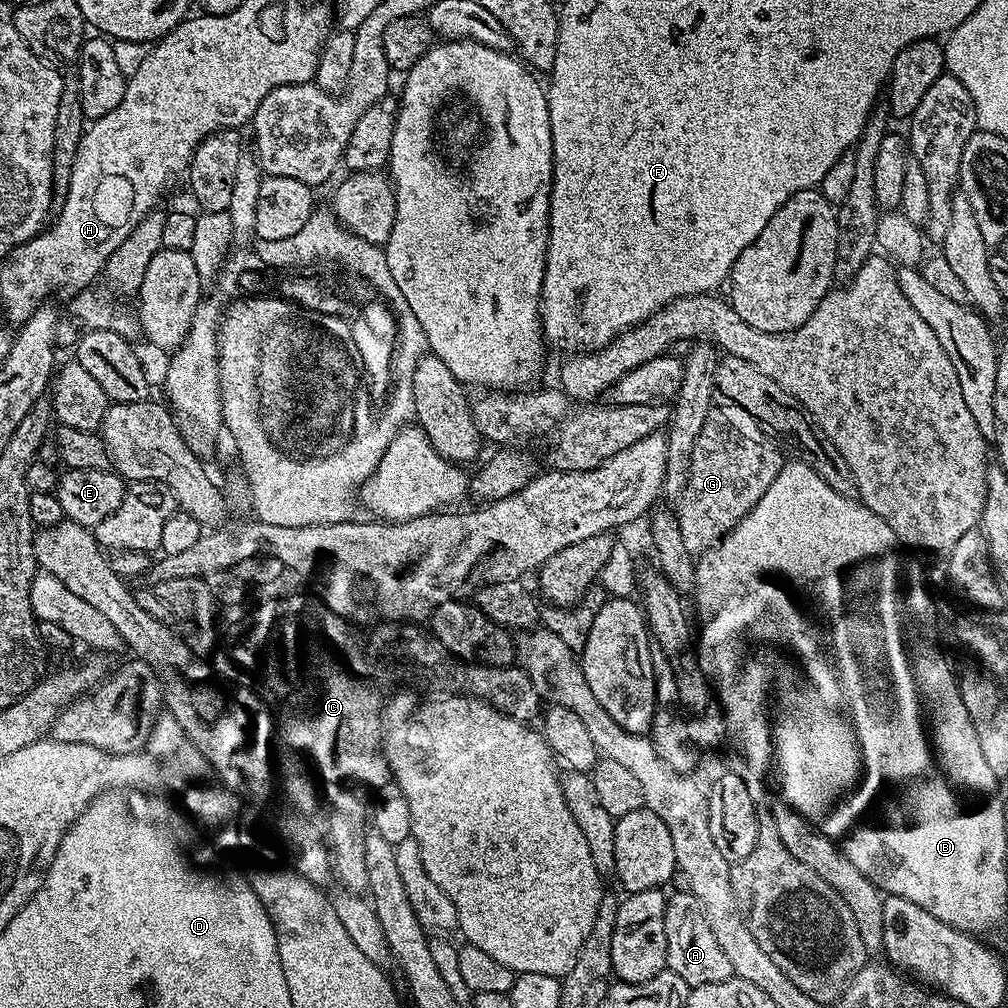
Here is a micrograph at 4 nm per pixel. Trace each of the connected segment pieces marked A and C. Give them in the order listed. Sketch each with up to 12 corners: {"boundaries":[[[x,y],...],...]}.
{"boundaries":[[[667,897],[667,971],[692,988],[734,975],[702,902]],[[319,599],[258,605],[212,657],[274,705],[322,779],[378,790],[399,655],[532,722],[519,666],[457,662],[429,631],[368,638]]]}

